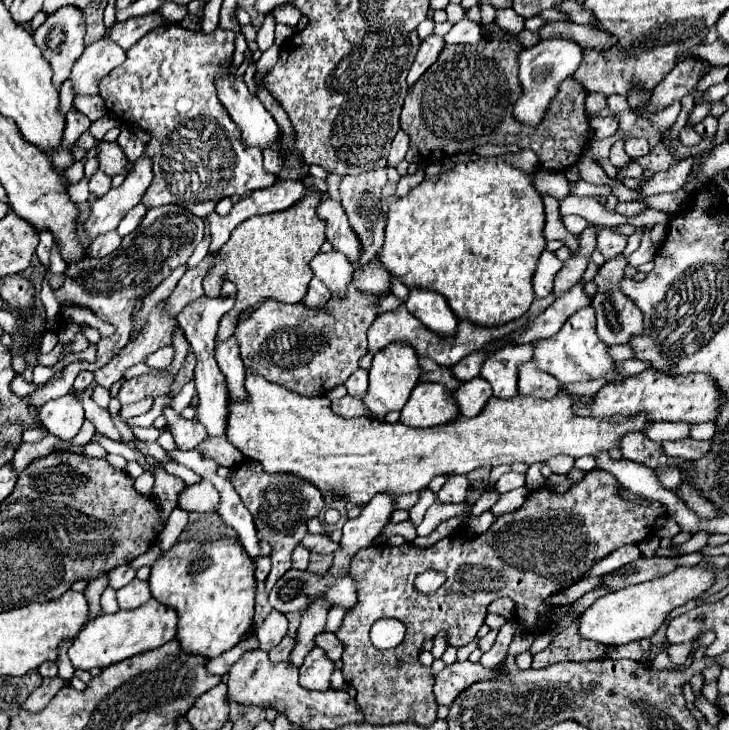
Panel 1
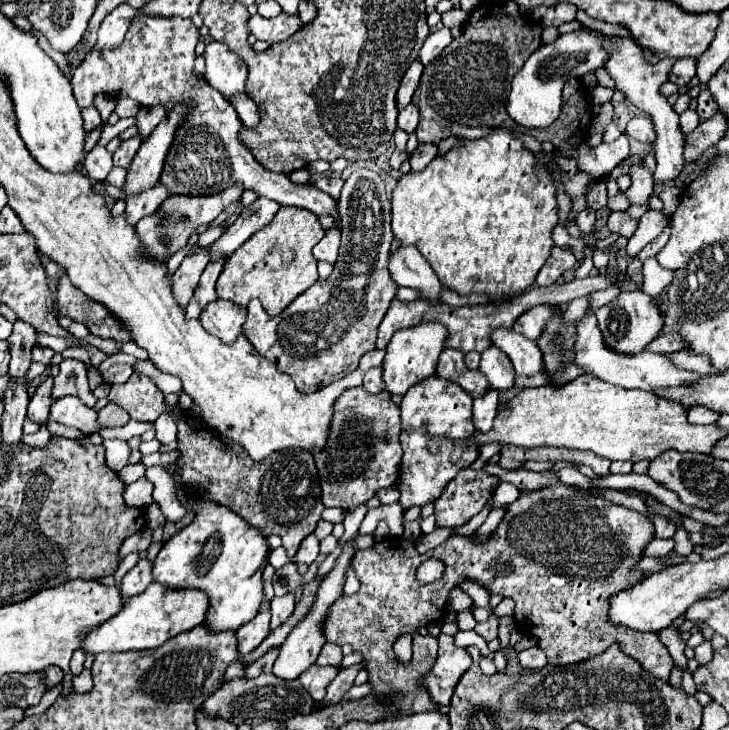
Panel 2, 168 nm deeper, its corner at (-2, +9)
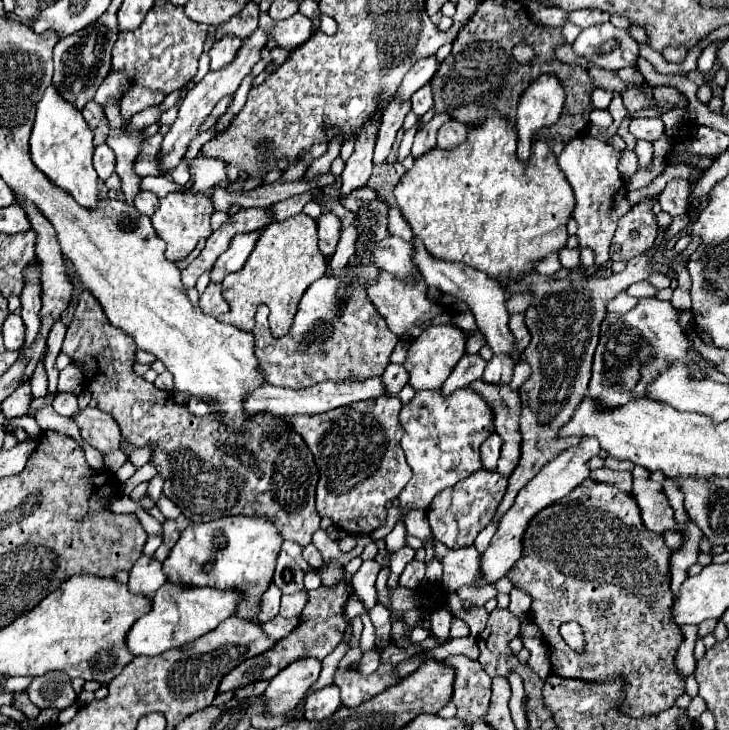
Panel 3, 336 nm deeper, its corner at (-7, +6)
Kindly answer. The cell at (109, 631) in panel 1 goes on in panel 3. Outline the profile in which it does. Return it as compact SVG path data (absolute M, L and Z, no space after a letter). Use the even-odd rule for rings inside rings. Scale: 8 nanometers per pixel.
M165 583L153 595L153 607L147 615L135 621L127 633L127 647L135 655L161 655L167 649L181 647L213 631L221 621L233 617L237 605L243 601L243 593L237 589L215 589L215 587L193 587Z

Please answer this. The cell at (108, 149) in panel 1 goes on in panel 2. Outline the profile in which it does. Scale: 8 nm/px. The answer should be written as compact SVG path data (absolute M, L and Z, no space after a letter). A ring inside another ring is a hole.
M136 136L136 138L130 138L130 140L124 140L120 146L118 146L118 150L114 152L114 166L120 166L120 168L128 168L128 164L132 162L132 158L134 158L134 154L138 152L138 148L140 148L140 138Z

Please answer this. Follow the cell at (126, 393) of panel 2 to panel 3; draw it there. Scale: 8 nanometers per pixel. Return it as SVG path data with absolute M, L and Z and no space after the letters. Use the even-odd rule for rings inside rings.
M83 291L79 297L75 319L67 329L61 351L71 355L73 361L81 363L87 391L91 391L91 395L97 399L99 409L109 413L119 423L121 435L129 445L125 455L129 457L131 451L139 447L151 449L149 461L155 465L157 475L165 479L165 489L167 489L165 497L169 497L183 511L187 519L197 523L197 521L219 519L221 515L249 515L249 517L261 515L279 527L283 539L293 539L301 547L311 543L311 535L319 529L319 521L321 521L315 509L315 485L319 473L311 451L295 431L283 433L279 439L271 439L269 431L273 431L277 419L273 415L269 417L259 415L247 423L243 435L235 435L235 433L227 433L229 429L225 429L219 415L197 417L187 409L187 405L175 403L173 393L161 391L153 383L147 383L141 375L133 373L135 351L137 351L135 341L107 321L103 307L95 297L91 297L89 291Z

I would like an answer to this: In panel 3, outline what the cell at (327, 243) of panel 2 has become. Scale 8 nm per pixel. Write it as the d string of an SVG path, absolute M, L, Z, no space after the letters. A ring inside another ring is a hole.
M321 213L315 221L317 221L317 235L319 235L319 251L327 257L327 253L335 253L341 221L333 213Z

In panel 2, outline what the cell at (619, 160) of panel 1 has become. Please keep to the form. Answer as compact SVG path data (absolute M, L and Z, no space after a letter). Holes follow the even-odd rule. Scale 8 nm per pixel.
M622 134L620 138L616 138L610 144L598 144L592 150L586 146L566 146L566 150L558 150L560 156L568 156L574 158L578 162L578 170L582 172L590 172L596 178L606 176L614 166L618 166L622 160L628 158L630 146L628 146L628 136Z

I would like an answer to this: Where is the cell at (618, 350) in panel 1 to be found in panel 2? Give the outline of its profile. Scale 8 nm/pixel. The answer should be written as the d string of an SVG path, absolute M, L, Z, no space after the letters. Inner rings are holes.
M666 334L666 336L662 336L662 338L654 338L654 340L646 346L646 350L650 350L650 352L660 352L660 354L664 354L664 352L676 352L676 350L680 350L680 348L682 348L682 344L680 344L680 340L678 340L676 334Z

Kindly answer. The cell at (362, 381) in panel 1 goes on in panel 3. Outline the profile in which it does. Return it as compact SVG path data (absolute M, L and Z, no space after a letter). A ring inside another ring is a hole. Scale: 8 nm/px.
M391 363L387 367L387 373L383 373L383 383L387 385L389 395L397 395L409 383L409 373L407 373L407 369L403 365Z

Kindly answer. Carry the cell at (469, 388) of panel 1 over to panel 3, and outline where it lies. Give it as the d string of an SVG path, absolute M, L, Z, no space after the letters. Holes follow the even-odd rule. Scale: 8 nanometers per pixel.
M493 433L493 435L481 445L481 469L485 469L485 471L495 471L495 469L497 469L499 449L501 449L501 441L499 441L497 433Z

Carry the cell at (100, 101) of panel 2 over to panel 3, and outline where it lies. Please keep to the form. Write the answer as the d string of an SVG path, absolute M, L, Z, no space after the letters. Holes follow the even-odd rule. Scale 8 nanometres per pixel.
M113 71L113 73L103 81L101 89L97 91L95 101L101 105L101 103L103 103L103 101L107 101L107 97L111 97L111 95L121 97L129 87L131 87L129 77L127 77L125 73L121 73L121 71Z

